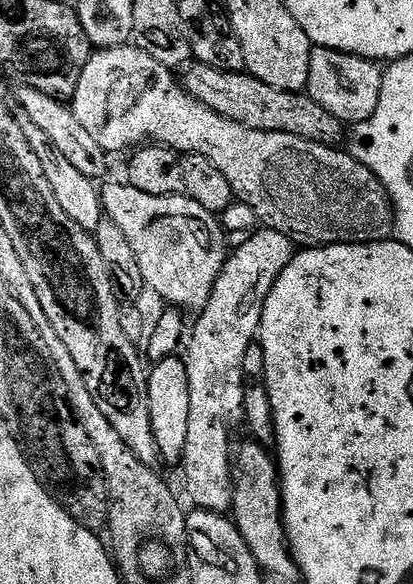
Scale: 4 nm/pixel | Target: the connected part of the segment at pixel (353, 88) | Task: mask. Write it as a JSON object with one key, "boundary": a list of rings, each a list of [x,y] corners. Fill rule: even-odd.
{"boundary":[[[313,46],[310,57],[310,77],[306,94],[322,109],[334,113],[346,125],[355,125],[369,119],[378,109],[382,81],[384,80],[381,68],[373,60],[363,59],[338,49]]]}

